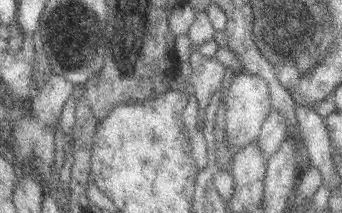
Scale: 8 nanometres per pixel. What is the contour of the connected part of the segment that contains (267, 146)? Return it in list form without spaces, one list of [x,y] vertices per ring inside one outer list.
[[[271,108],[270,113],[261,124],[256,138],[258,149],[265,163],[278,150],[286,136],[288,136],[288,133],[286,132],[285,117],[278,110],[272,110]]]

